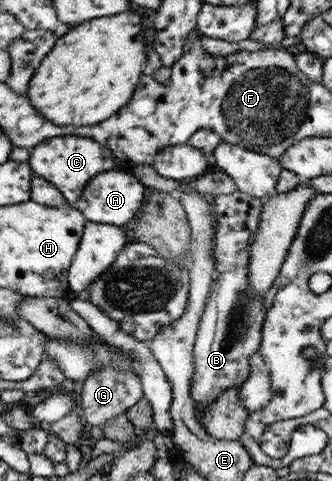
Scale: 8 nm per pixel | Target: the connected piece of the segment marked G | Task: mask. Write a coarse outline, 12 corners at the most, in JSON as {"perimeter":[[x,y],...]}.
{"perimeter":[[114,367],[79,386],[81,416],[97,433],[144,397],[141,378]]}

